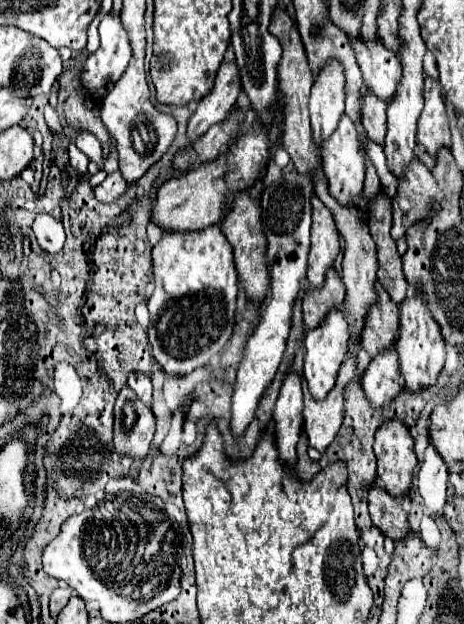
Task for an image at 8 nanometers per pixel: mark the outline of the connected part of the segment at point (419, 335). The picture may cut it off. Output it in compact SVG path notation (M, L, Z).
M421 293L401 303L401 331L399 331L399 341L395 347L399 353L399 367L405 379L405 389L411 393L421 393L423 389L433 387L445 363L445 343L441 341L441 331L437 329L437 323L427 311L427 305Z

